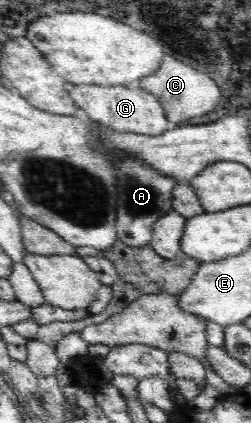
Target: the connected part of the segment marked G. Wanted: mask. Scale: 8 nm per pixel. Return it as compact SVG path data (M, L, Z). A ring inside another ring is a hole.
M74 85L69 95L79 109L85 110L91 120L114 130L151 137L157 137L168 130L166 128L168 120L161 102L138 85Z

